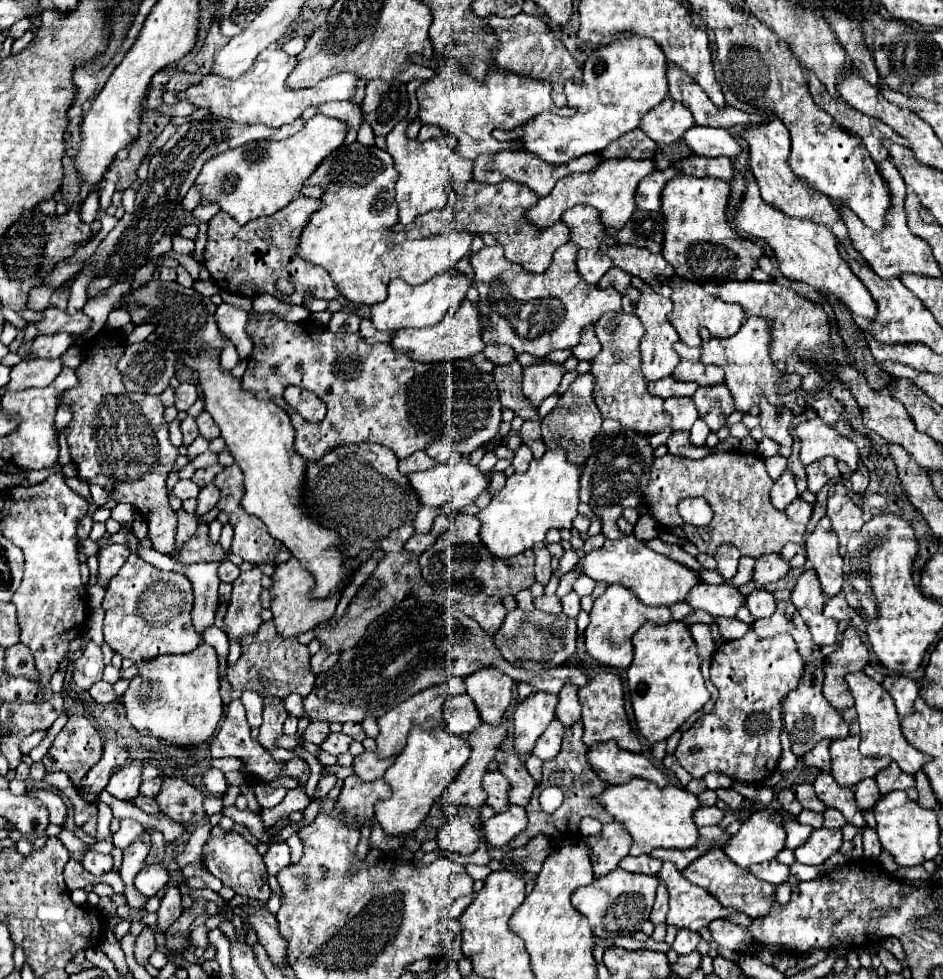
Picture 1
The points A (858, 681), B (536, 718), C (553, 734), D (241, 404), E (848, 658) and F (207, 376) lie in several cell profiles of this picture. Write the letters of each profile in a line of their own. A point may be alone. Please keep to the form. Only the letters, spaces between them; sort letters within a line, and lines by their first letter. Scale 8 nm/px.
A
B
C
D F
E

